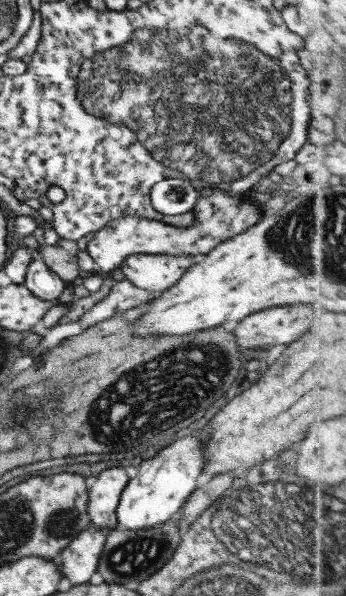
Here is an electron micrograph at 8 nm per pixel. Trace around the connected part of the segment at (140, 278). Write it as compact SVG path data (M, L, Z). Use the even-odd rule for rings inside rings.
M134 254L121 263L122 274L129 283L148 293L164 292L182 277L194 263L192 257L166 254Z

